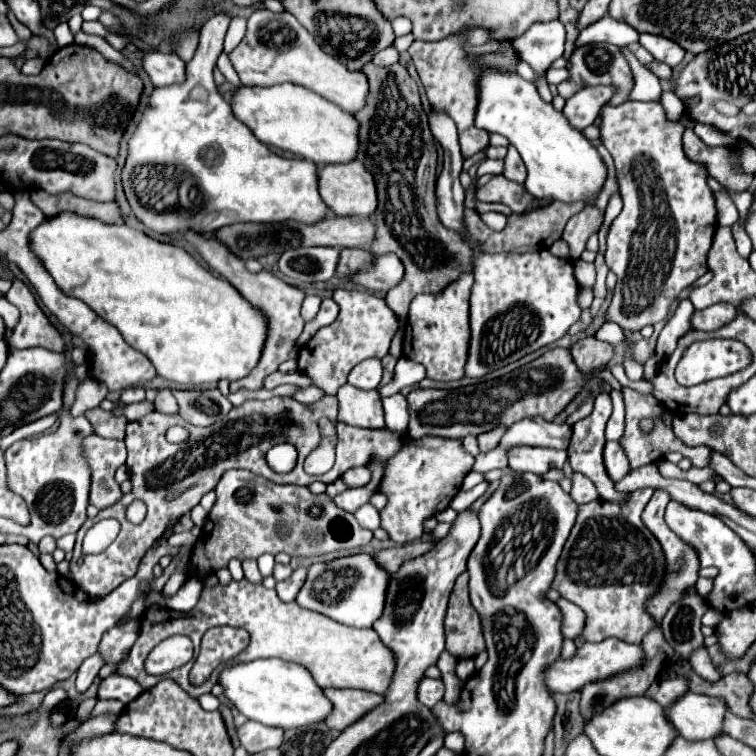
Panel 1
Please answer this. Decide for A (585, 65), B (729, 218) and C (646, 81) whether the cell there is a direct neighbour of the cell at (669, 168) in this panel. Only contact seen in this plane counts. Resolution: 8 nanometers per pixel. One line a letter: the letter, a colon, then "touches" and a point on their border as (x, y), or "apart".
A: touches (616, 105)
B: touches (716, 208)
C: touches (643, 100)

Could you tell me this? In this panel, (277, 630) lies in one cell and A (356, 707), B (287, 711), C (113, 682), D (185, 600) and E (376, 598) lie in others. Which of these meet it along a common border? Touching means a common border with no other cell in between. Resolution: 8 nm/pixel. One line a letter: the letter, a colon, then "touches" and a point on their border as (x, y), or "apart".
A: touches (355, 688)
B: touches (283, 660)
C: touches (131, 678)
D: touches (191, 609)
E: touches (330, 618)

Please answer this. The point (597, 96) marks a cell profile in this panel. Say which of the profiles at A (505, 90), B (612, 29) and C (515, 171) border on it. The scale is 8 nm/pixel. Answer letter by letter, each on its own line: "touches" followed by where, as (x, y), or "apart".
A: touches (570, 122)
B: apart
C: apart

